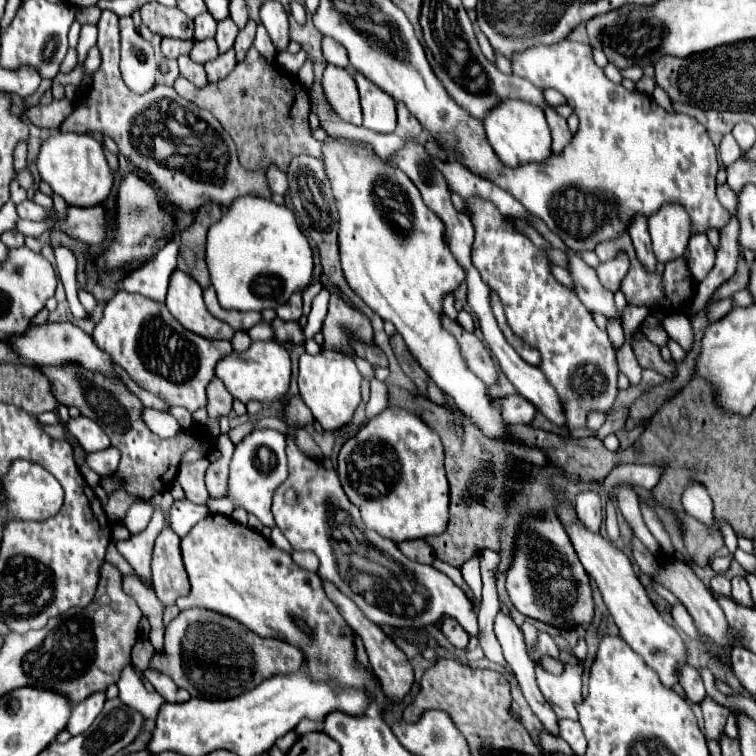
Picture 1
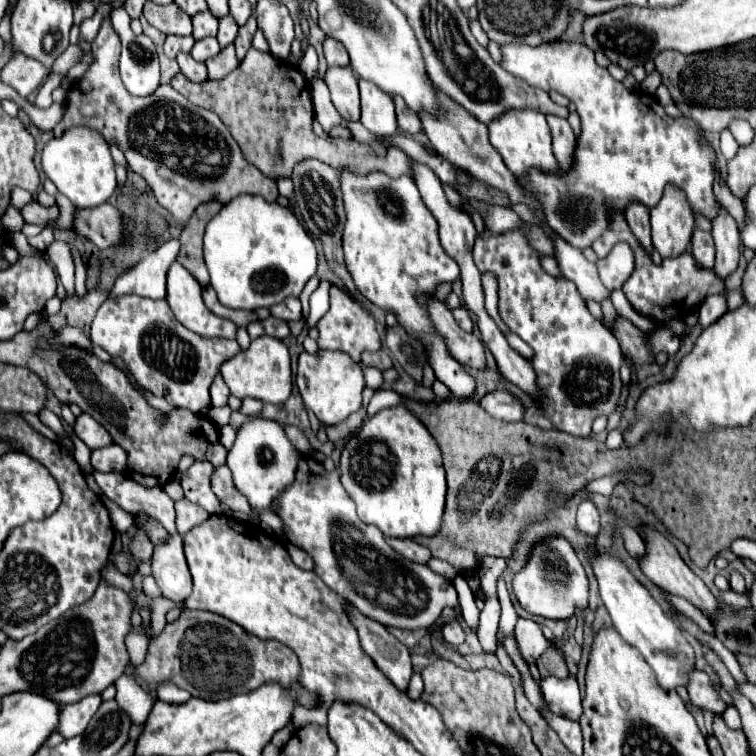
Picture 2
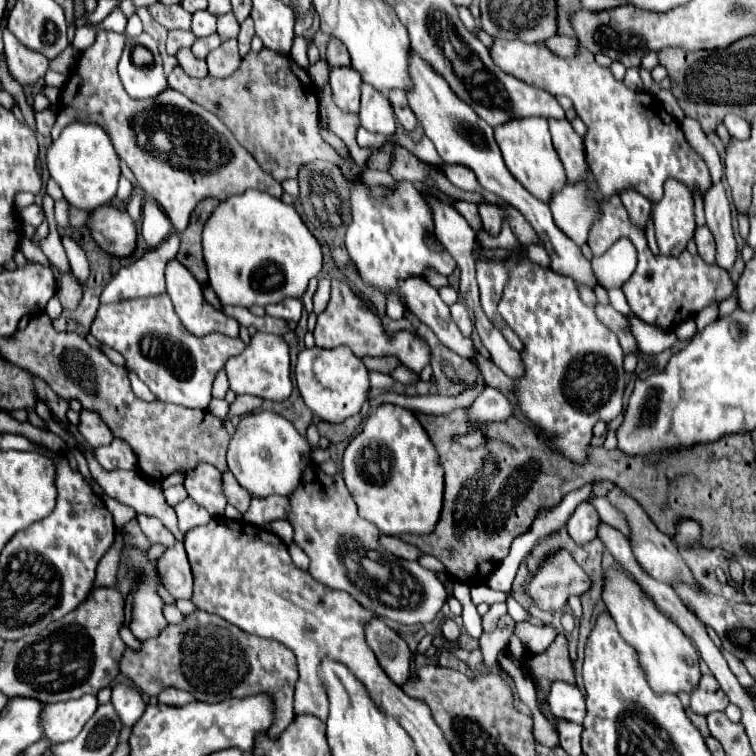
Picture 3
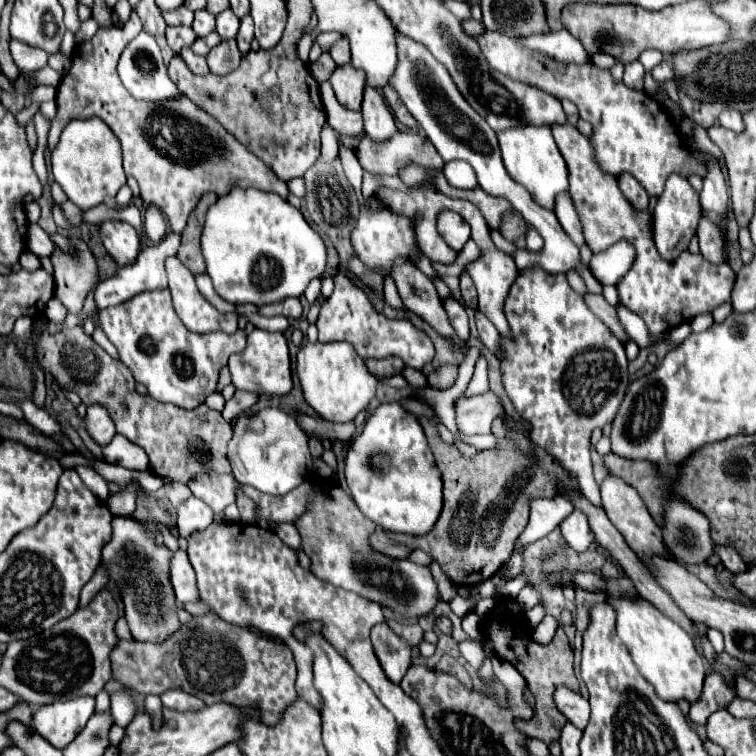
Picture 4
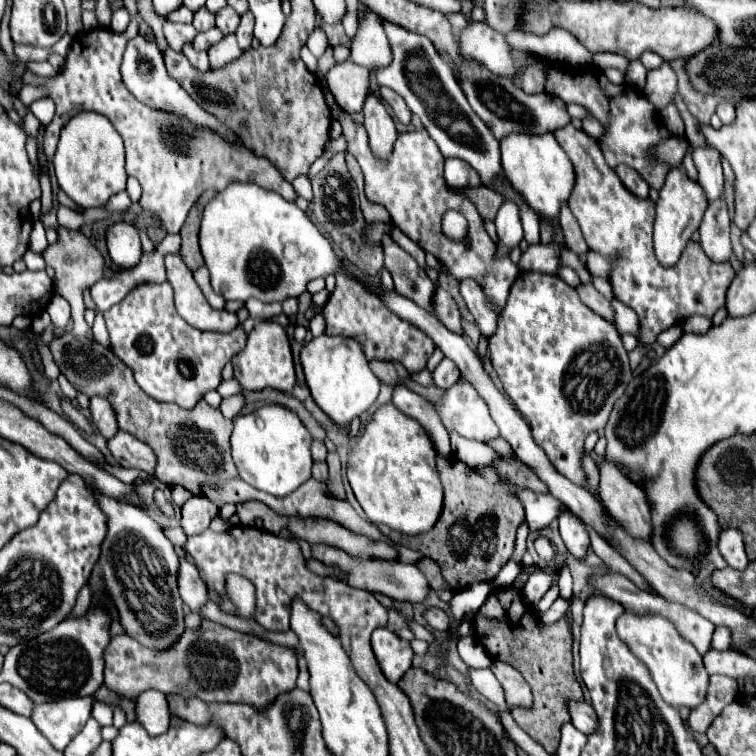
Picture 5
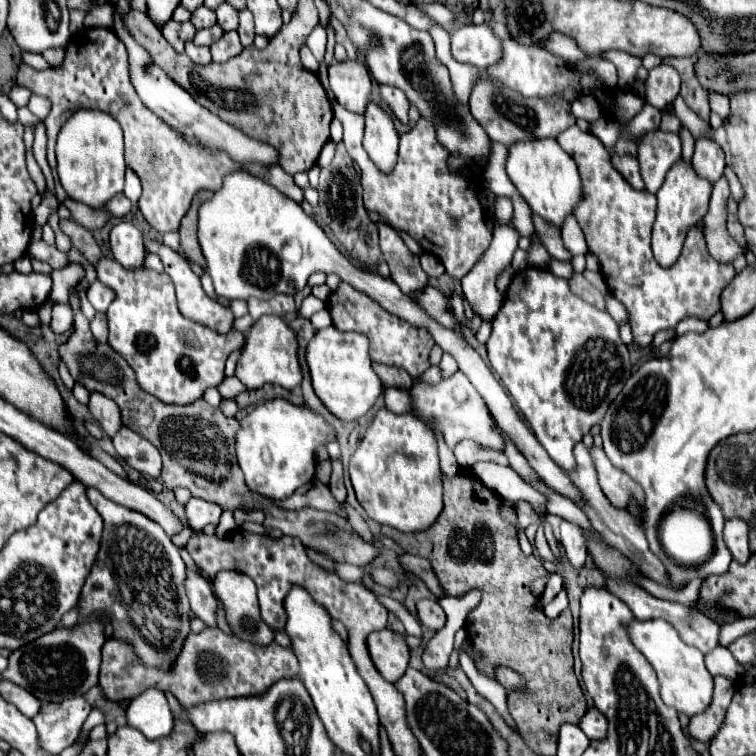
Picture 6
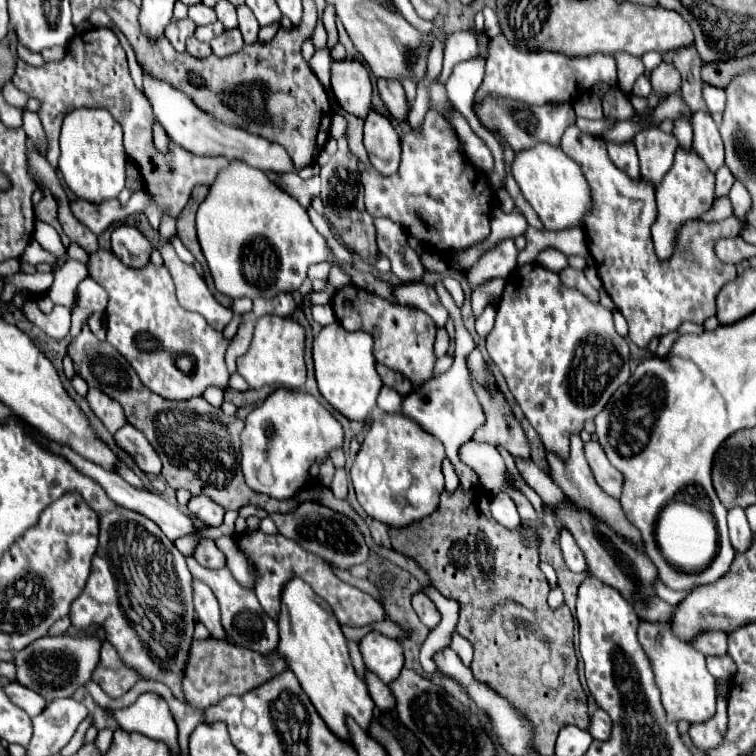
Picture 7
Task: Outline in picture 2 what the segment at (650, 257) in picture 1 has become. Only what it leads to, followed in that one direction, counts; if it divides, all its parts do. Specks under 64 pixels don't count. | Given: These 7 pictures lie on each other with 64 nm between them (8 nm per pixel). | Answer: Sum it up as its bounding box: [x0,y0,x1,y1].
[626,202,652,252]

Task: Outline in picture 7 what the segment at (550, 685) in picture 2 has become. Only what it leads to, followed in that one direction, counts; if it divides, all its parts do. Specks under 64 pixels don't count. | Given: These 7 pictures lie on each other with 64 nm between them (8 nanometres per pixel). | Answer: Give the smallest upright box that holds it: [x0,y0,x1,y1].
[588,710,612,740]

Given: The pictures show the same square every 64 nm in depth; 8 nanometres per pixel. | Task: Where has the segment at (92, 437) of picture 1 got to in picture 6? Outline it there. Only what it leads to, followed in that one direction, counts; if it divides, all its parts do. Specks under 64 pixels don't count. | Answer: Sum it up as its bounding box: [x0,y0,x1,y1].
[88,392,122,436]

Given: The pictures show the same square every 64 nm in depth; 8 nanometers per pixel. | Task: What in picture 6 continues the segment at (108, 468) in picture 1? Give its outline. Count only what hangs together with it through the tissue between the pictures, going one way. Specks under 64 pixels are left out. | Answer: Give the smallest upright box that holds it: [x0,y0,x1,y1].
[112,426,162,478]

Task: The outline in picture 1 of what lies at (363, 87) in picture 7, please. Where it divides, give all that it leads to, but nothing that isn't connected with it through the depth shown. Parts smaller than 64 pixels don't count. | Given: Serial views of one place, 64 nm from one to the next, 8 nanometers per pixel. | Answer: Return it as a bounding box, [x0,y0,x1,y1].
[322,66,362,124]

